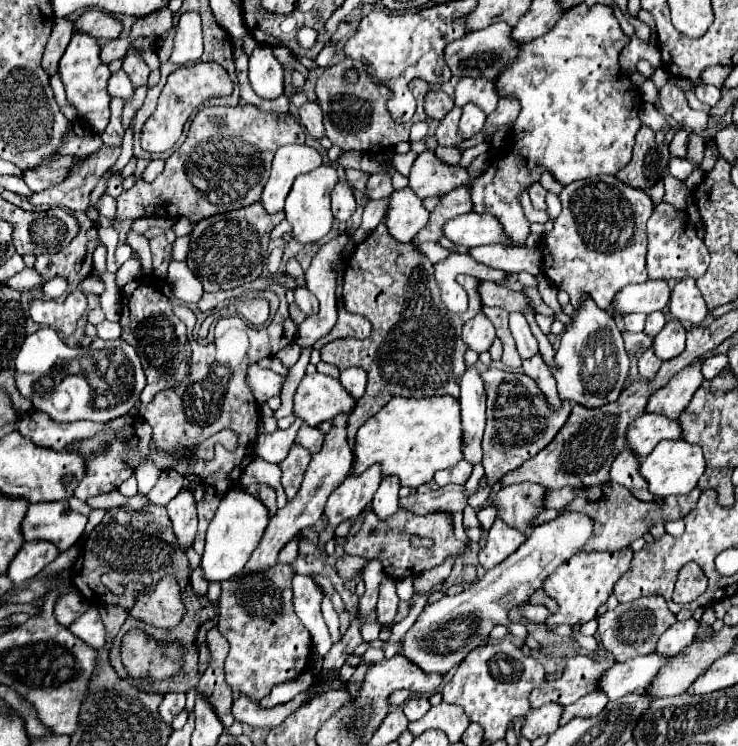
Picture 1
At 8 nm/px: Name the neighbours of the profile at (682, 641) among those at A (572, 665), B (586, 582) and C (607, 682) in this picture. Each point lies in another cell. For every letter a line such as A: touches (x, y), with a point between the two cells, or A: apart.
A: apart
B: apart
C: touches (662, 655)

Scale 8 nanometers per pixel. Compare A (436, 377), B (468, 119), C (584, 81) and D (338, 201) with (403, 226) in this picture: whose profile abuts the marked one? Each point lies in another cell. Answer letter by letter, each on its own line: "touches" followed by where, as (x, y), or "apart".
A: touches (400, 241)
B: apart
C: touches (415, 192)
D: apart

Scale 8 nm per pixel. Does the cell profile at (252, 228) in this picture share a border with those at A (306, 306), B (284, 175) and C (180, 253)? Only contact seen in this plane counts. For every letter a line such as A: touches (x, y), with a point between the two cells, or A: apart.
A: apart
B: touches (268, 212)
C: touches (187, 248)

